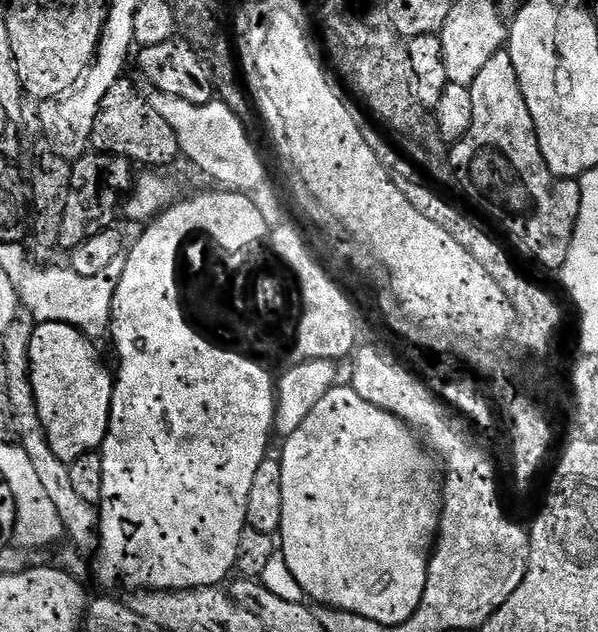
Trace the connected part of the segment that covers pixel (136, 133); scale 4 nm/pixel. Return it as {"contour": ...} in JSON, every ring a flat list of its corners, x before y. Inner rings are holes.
{"contour":[[121,79,114,83,106,99,102,99,102,107,98,107,98,119,94,119,91,148,101,153,116,153,137,166,144,165,140,167,168,167,164,165,181,156,178,135,158,115,153,102,149,99,147,101,136,90,135,83,128,80]]}

